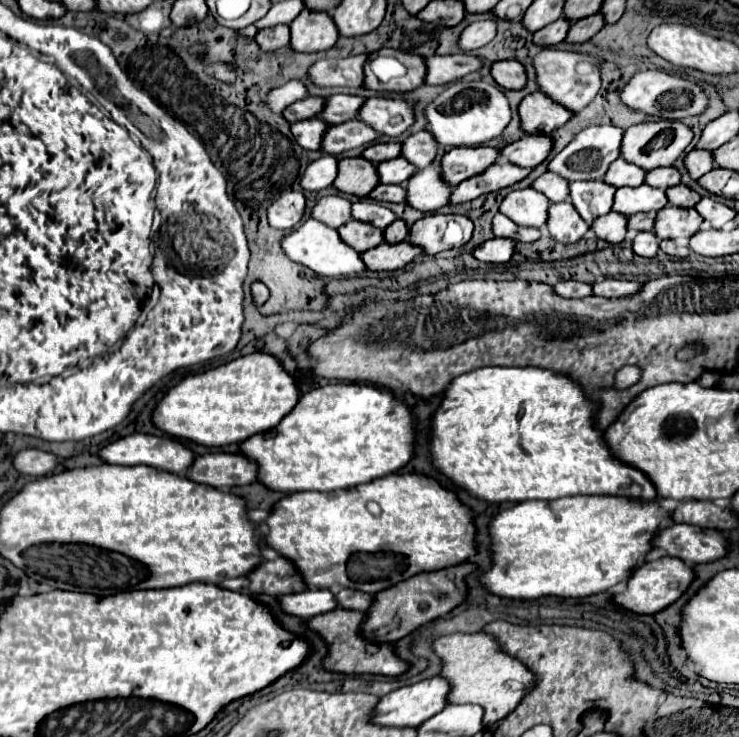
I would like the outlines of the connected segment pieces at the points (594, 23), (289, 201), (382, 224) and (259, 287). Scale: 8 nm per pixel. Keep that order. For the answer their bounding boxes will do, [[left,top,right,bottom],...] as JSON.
[[567,12,605,42],[269,192,305,230],[353,200,397,230],[251,282,269,306]]

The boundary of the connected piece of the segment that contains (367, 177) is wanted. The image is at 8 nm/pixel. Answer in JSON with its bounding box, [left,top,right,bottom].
[333,158,379,198]

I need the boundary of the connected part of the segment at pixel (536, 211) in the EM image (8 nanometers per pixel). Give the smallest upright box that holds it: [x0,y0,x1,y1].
[499,188,549,228]

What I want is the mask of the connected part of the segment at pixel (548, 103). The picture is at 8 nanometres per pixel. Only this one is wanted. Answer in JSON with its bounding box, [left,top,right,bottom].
[519,92,573,134]

